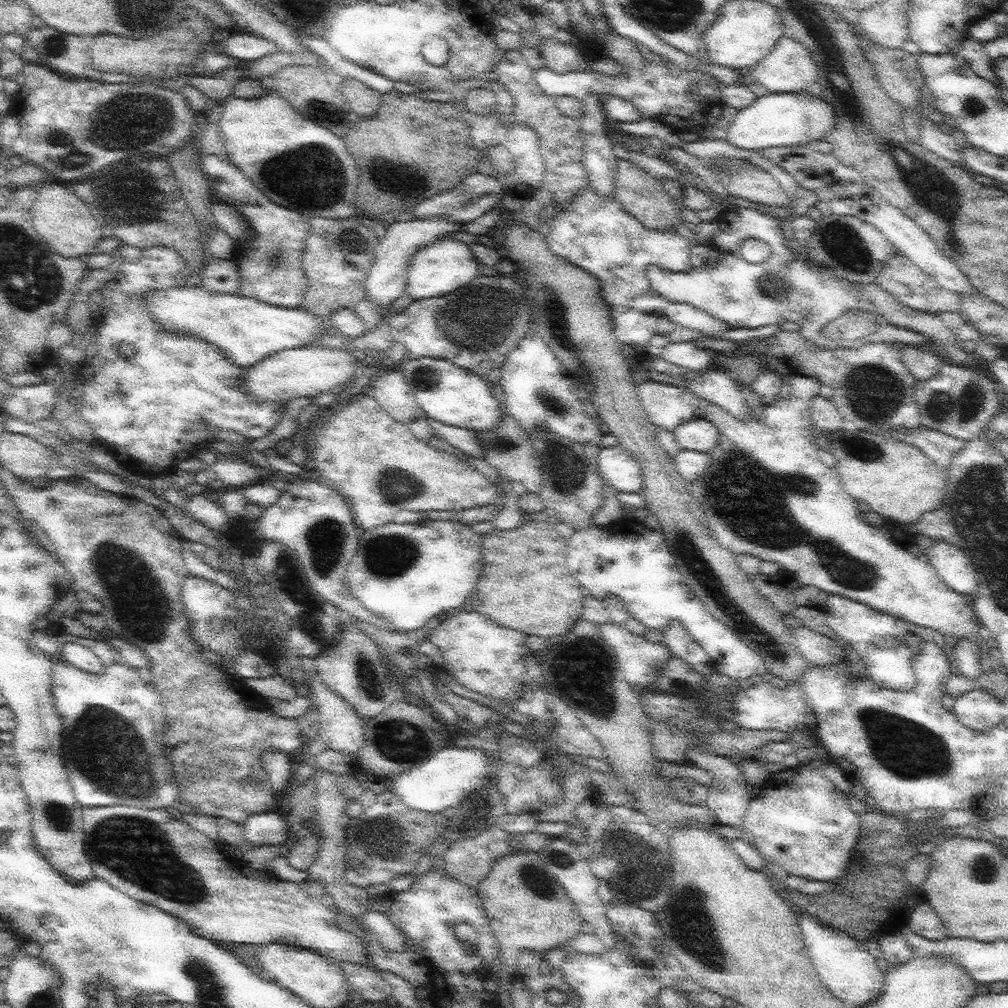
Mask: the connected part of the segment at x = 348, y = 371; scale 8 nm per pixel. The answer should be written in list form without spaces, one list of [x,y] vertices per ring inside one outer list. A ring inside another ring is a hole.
[[[321,346],[281,350],[263,358],[263,362],[247,368],[239,386],[243,386],[243,390],[259,402],[277,402],[285,406],[291,400],[315,398],[317,394],[325,394],[329,390],[335,390],[337,386],[343,386],[345,382],[351,382],[359,372],[357,358],[359,356],[353,350],[333,350]]]

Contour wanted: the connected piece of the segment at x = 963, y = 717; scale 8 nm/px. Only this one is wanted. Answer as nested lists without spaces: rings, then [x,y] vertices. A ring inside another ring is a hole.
[[[975,686],[973,690],[969,690],[967,694],[955,700],[951,712],[957,716],[957,720],[963,726],[975,732],[989,732],[993,726],[999,726],[999,722],[1003,720],[1005,702],[997,700],[981,686]]]

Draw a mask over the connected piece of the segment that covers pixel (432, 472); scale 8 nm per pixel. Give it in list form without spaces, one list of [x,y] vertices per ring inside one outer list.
[[[367,392],[359,394],[353,402],[349,402],[341,412],[323,412],[323,418],[319,418],[319,426],[313,432],[313,426],[309,428],[309,468],[315,478],[325,480],[333,484],[343,498],[351,504],[353,516],[357,520],[357,528],[361,532],[371,532],[379,526],[385,526],[393,522],[395,514],[401,510],[407,512],[463,512],[473,506],[487,506],[501,496],[501,488],[493,482],[489,482],[479,470],[469,466],[467,460],[459,460],[453,454],[447,454],[443,450],[431,448],[425,442],[415,440],[415,436],[409,432],[403,422],[393,420],[385,410],[379,408],[379,404],[373,400],[373,396]]]

